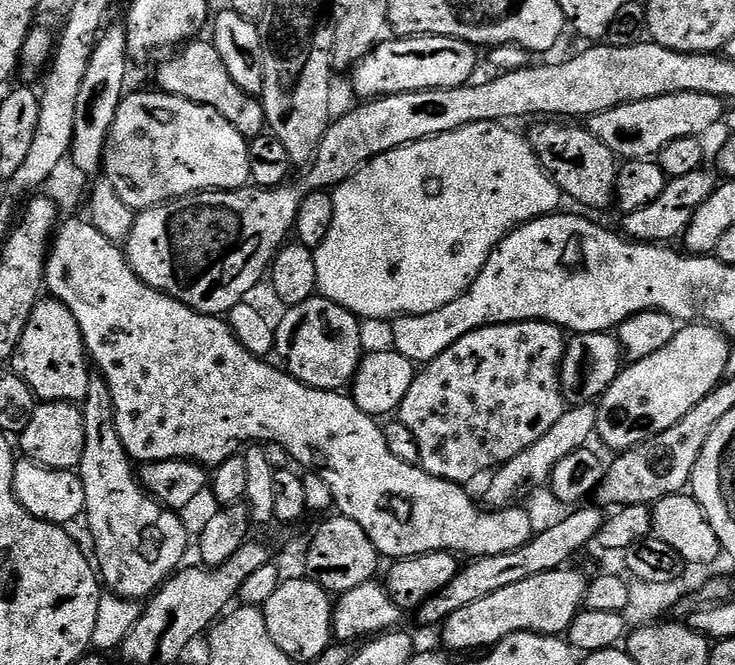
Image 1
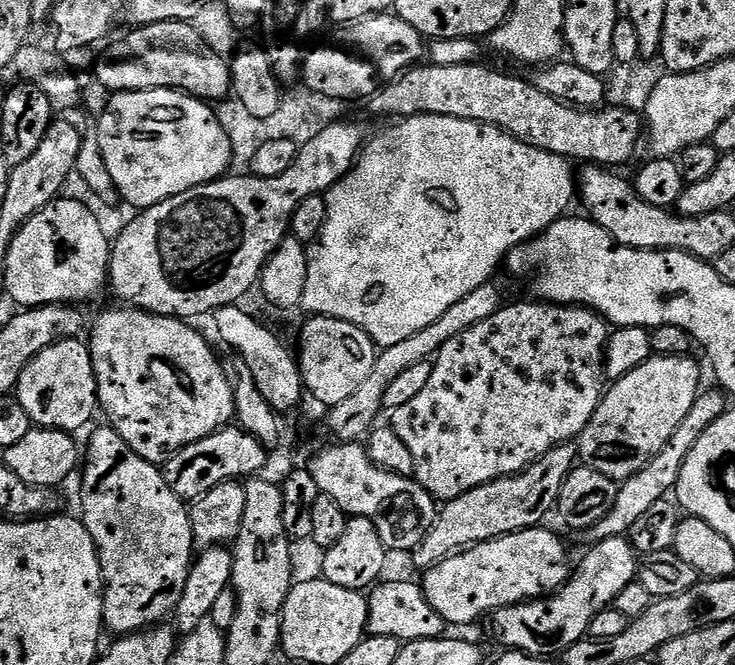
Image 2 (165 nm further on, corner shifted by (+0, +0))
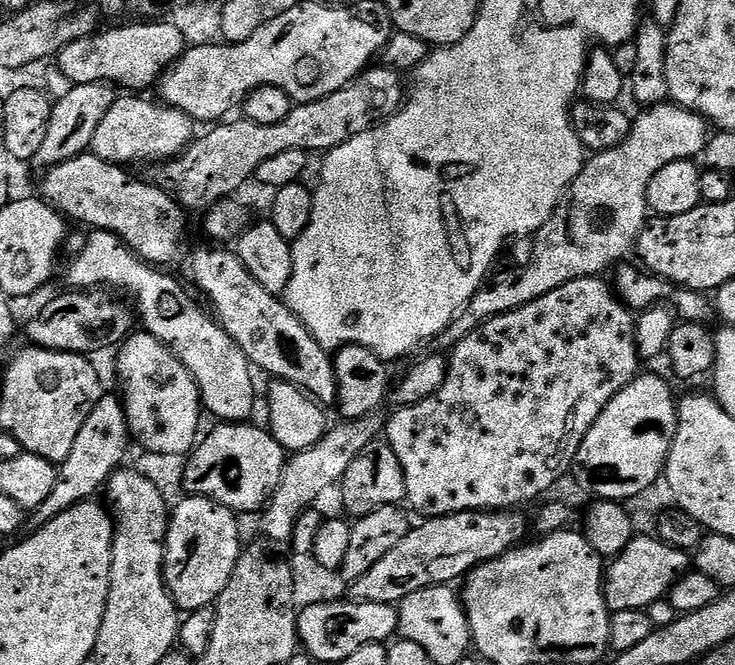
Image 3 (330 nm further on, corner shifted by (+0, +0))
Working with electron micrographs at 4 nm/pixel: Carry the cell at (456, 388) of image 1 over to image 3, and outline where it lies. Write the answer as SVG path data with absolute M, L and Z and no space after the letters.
M587 276L586 278L578 278L574 282L566 282L566 286L558 286L558 290L550 290L550 294L546 294L542 298L538 298L534 302L530 302L526 306L522 306L518 310L510 310L501 316L490 318L484 324L478 326L478 330L474 330L470 334L466 334L466 338L462 338L462 342L458 342L456 347L451 349L448 356L448 373L446 374L446 382L442 382L442 386L438 386L438 390L434 390L434 394L430 394L430 398L426 398L417 404L405 404L397 407L396 413L386 420L386 439L388 445L394 450L394 454L398 454L398 462L402 462L402 470L406 478L406 490L408 491L406 500L407 503L412 503L418 511L421 512L421 517L431 518L434 516L449 516L450 514L458 514L459 512L498 512L501 510L516 510L521 506L519 504L528 504L531 500L536 500L539 496L544 496L564 475L573 471L576 463L576 455L578 454L578 446L582 446L582 438L586 438L586 434L590 430L590 426L594 426L594 422L598 422L598 414L602 414L602 410L606 410L606 406L611 400L619 394L624 387L631 381L636 379L641 371L642 357L638 346L636 345L636 316L633 309L629 308L619 295L614 291L613 285L604 281L604 278Z

